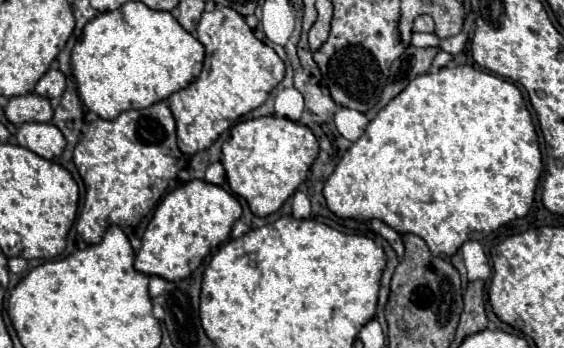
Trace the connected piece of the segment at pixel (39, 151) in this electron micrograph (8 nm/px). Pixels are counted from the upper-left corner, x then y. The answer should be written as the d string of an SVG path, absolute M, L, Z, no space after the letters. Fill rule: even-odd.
M24 123L18 127L16 139L20 147L50 161L58 159L66 147L66 139L52 123Z

